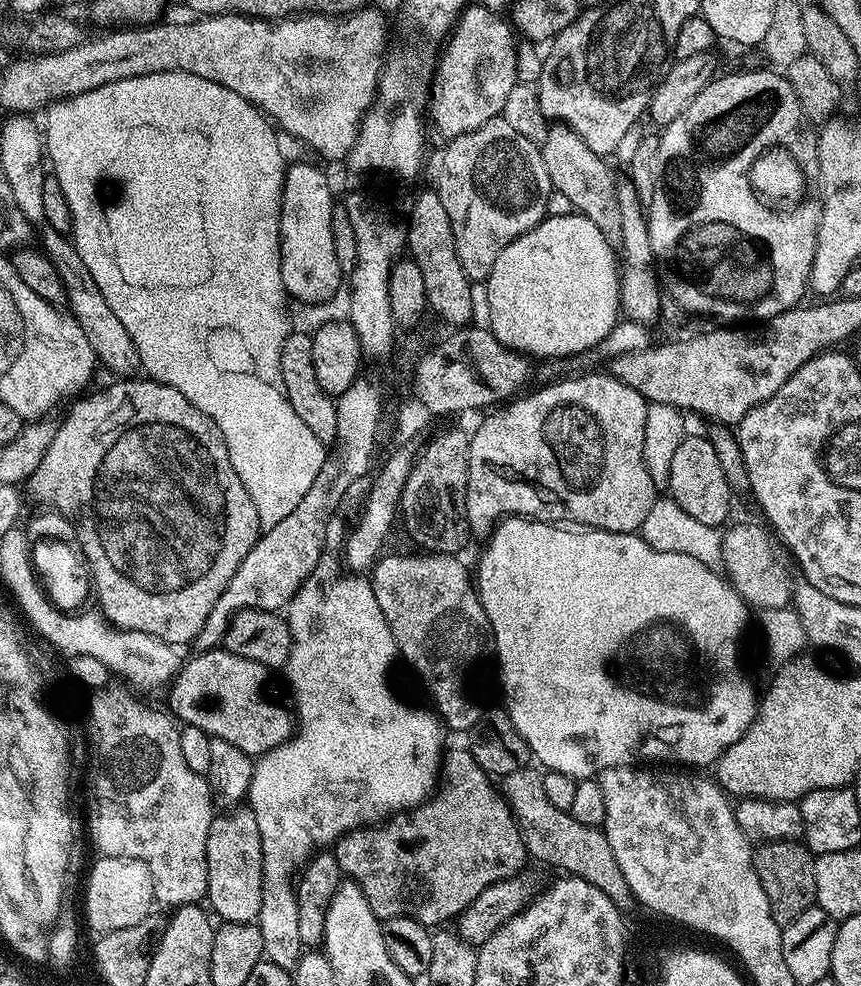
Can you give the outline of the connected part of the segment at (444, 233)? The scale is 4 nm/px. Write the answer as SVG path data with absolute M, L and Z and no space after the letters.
M439 191L415 193L410 204L408 222L407 251L411 259L418 262L422 270L422 279L426 281L426 298L431 315L441 316L452 326L468 326L473 323L472 311L476 304L472 301L473 281L462 270L458 262L458 250L454 246L454 230L450 226L450 217L442 207Z

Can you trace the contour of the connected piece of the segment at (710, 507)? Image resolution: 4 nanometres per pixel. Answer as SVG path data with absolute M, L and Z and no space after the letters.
M685 435L684 441L674 450L670 458L670 478L666 485L671 499L691 514L697 522L706 522L706 526L720 528L732 508L734 493L726 482L726 474L722 474L722 466L718 462L718 454L714 454L711 439L700 436Z

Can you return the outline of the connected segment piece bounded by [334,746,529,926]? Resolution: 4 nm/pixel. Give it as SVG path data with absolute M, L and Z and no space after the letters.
M467 747L445 751L438 787L423 804L395 813L387 822L377 823L375 827L356 828L336 841L334 851L341 873L366 894L370 910L374 910L381 922L405 916L429 926L447 925L444 923L455 921L482 890L501 884L525 867L524 860L527 861L529 855L524 849L522 834L501 789L492 784L495 784L493 777L474 762Z

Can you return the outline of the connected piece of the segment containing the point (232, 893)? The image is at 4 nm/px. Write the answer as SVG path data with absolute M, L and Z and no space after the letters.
M247 806L228 810L225 816L217 815L206 838L206 870L208 871L208 894L206 904L221 921L230 924L250 924L260 919L262 910L262 838L258 834L258 822Z

